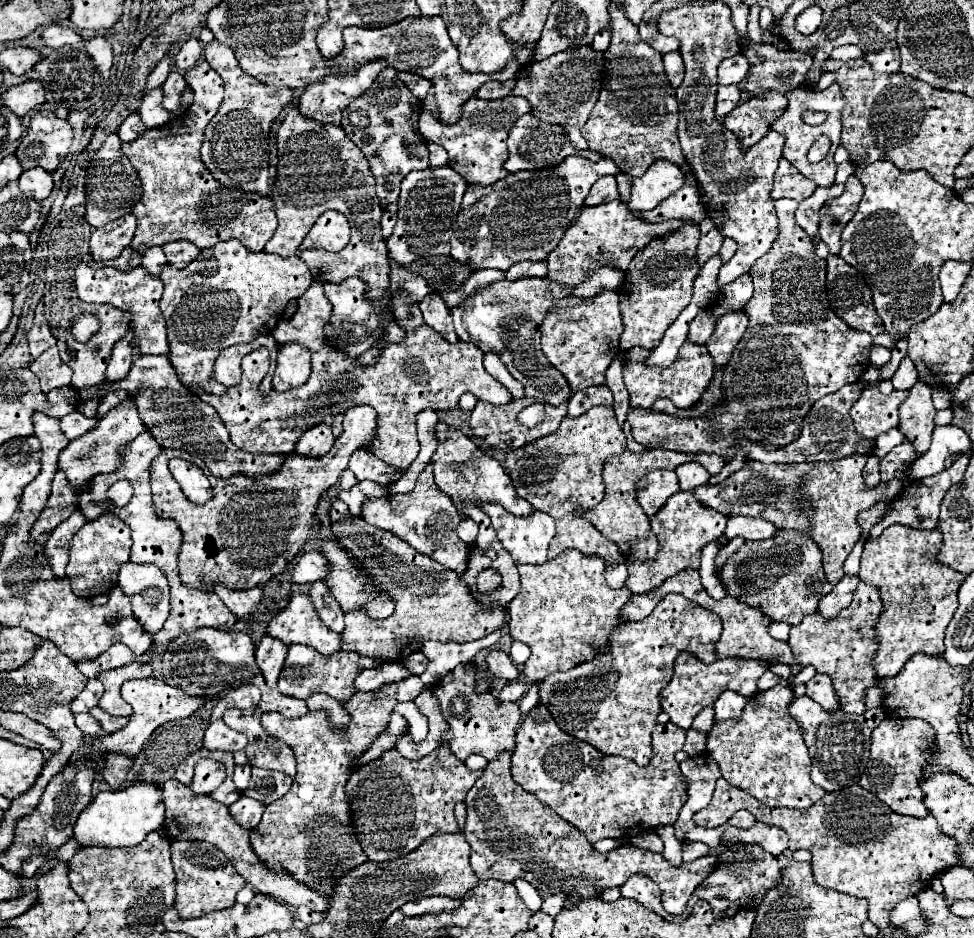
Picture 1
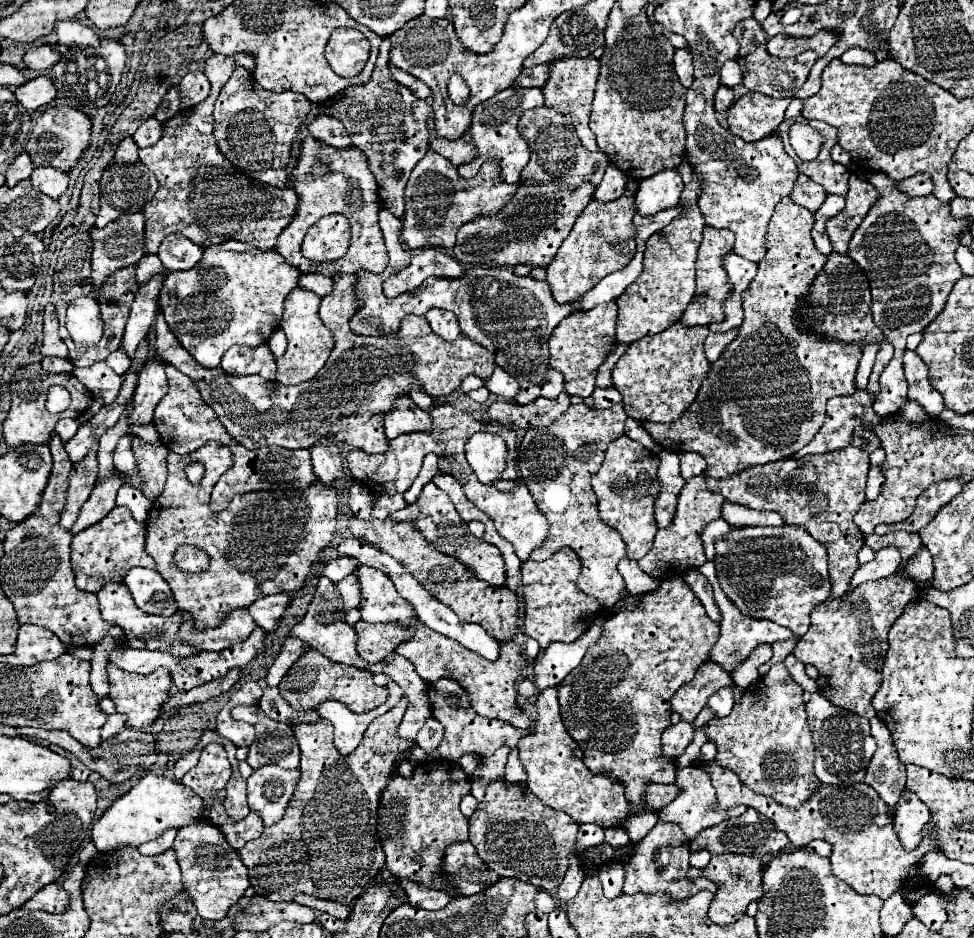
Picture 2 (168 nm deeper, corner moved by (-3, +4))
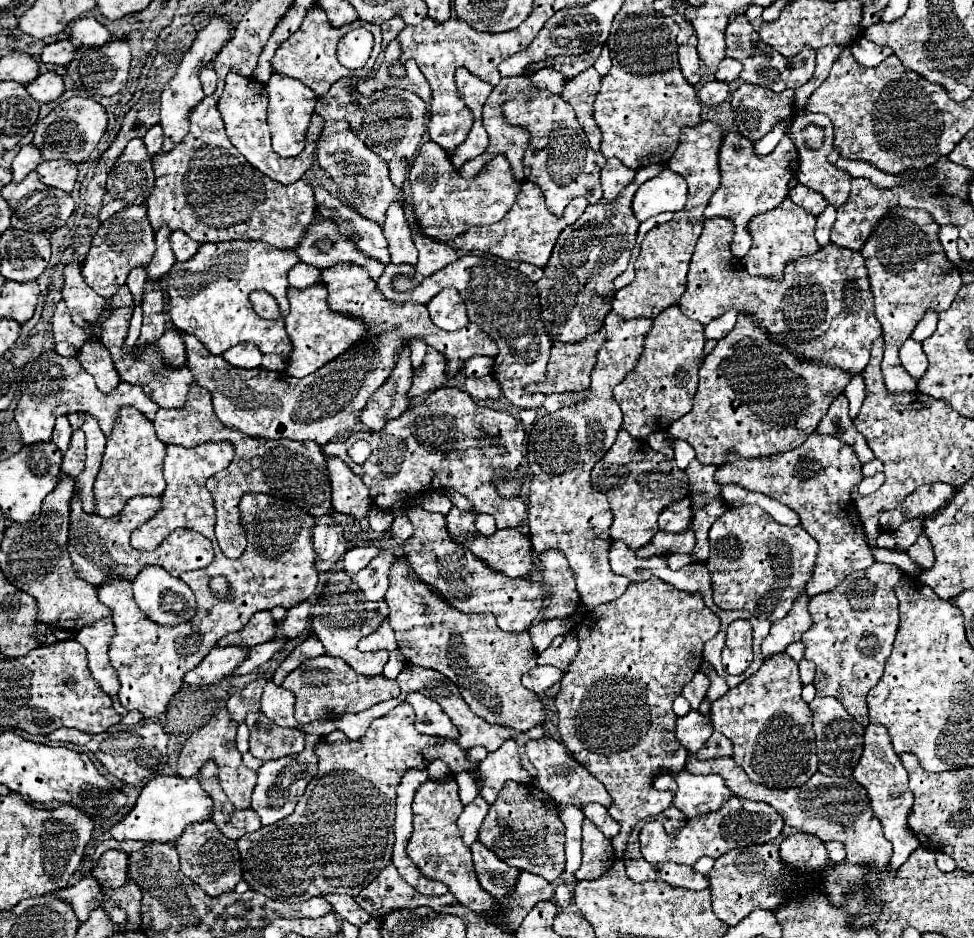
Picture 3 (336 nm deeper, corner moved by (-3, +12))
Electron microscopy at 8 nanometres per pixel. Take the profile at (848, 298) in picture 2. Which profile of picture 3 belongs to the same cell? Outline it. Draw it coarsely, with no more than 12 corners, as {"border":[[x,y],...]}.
{"border":[[705,219],[679,299],[747,311],[797,355],[861,373],[881,335],[859,251],[829,243],[779,283]]}

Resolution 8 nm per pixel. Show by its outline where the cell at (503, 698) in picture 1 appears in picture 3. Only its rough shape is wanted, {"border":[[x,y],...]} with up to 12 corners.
{"border":[[537,667],[523,675],[523,685],[543,693],[561,679],[557,667]]}

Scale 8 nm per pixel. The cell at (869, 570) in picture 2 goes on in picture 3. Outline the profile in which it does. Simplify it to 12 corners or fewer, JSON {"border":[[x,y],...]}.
{"border":[[925,517],[907,521],[893,531],[899,551],[915,543],[923,533]]}

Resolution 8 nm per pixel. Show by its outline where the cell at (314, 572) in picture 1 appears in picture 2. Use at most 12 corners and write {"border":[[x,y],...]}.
{"border":[[337,557],[323,565],[321,575],[333,583],[359,569],[357,559]]}

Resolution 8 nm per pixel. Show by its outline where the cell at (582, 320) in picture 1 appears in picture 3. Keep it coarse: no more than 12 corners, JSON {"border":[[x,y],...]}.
{"border":[[603,329],[577,343],[553,341],[547,383],[526,393],[563,393],[589,387]]}

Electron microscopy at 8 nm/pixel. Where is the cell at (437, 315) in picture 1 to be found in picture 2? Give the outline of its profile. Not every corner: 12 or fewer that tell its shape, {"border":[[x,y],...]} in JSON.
{"border":[[427,311],[435,335],[445,341],[459,337],[459,323],[451,311]]}

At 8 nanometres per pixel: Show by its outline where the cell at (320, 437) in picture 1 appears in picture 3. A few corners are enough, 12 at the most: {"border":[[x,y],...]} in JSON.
{"border":[[327,457],[333,509],[363,519],[369,491],[345,461]]}

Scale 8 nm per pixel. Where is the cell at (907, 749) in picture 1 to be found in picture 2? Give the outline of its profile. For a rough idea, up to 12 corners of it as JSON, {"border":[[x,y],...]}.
{"border":[[903,791],[893,825],[905,851],[919,847],[927,805]]}

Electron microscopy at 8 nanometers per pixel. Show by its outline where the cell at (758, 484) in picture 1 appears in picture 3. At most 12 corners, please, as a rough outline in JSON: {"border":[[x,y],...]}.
{"border":[[811,433],[759,459],[729,455],[719,485],[787,505],[817,539],[809,597],[875,563],[851,491],[853,447]]}

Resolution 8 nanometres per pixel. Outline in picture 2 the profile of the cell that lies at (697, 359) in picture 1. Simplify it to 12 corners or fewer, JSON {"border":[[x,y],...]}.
{"border":[[679,321],[613,369],[625,413],[673,423],[711,367],[709,327]]}

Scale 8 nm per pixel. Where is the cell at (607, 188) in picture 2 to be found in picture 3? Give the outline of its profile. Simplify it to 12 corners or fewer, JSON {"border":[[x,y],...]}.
{"border":[[607,159],[601,171],[603,199],[613,201],[631,183],[635,171],[619,159]]}

